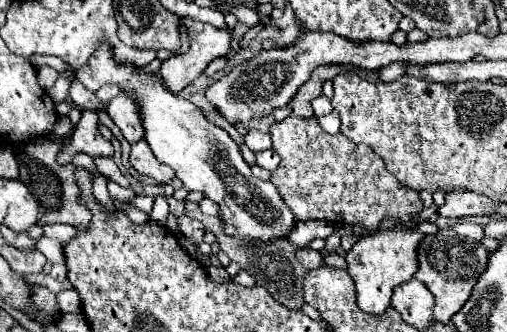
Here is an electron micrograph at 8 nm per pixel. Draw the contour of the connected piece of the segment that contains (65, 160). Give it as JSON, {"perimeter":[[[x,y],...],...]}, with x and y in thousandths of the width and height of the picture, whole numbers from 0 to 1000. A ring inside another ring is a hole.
{"perimeter":[[[162,334],[162,358],[154,364],[138,431],[110,473],[114,497],[142,491],[146,467],[154,467],[154,461],[170,461],[181,479],[185,473],[221,473],[225,467],[221,431],[209,425],[193,401],[189,383],[193,383],[193,346],[181,334]]]}

